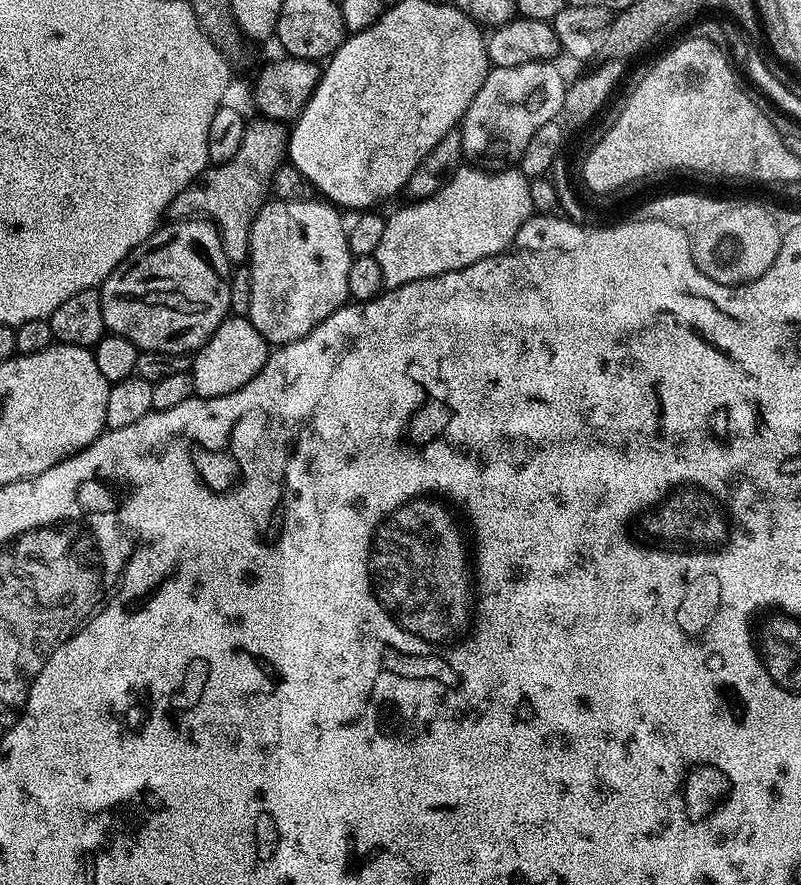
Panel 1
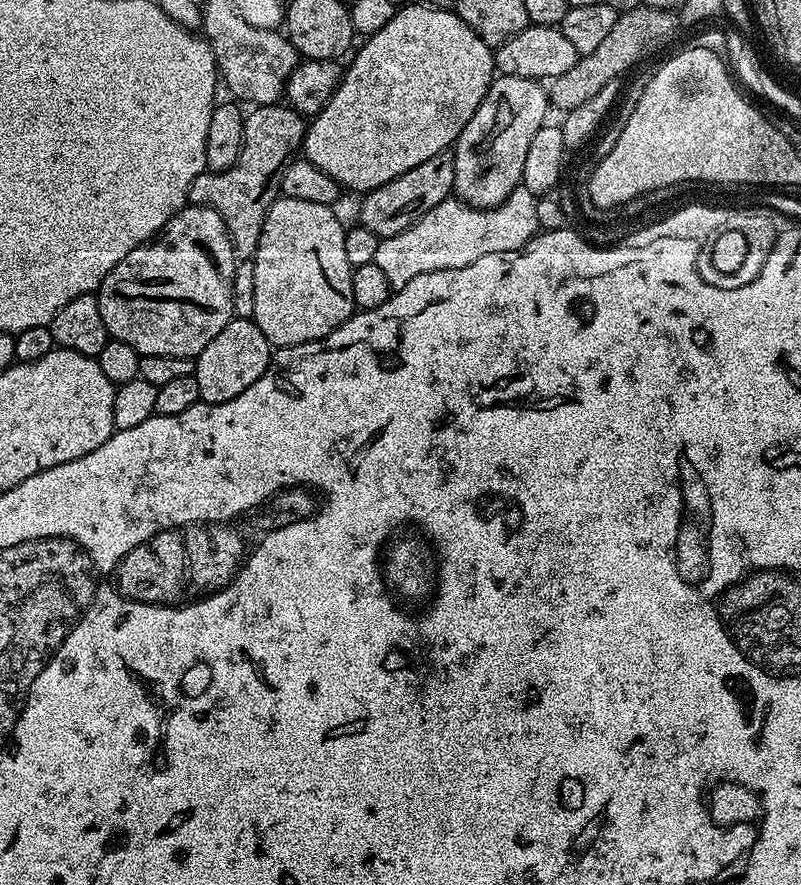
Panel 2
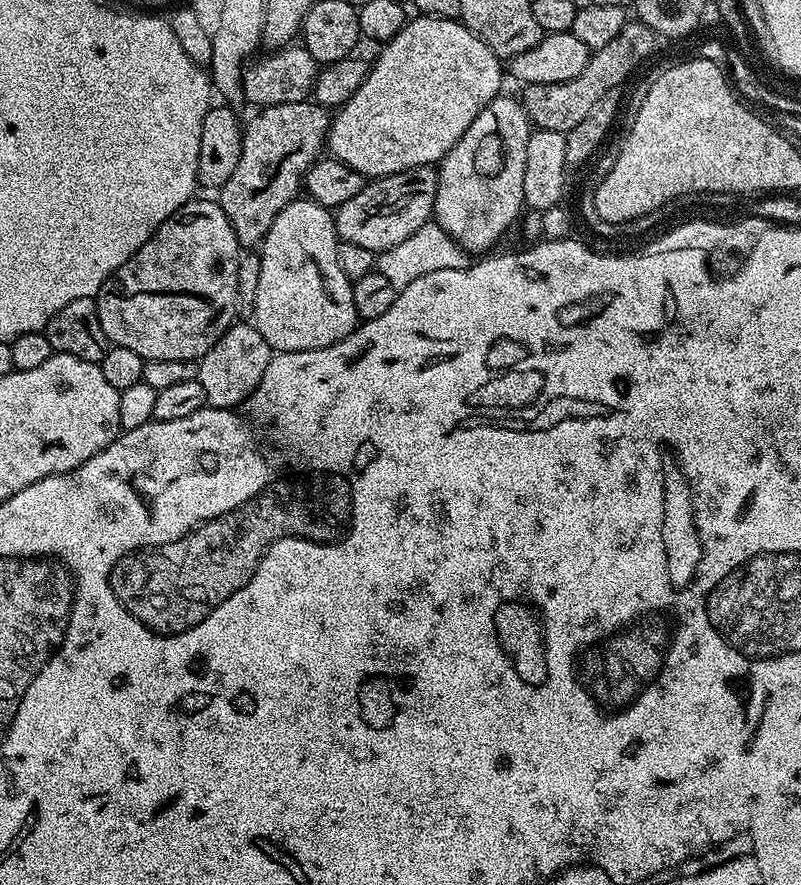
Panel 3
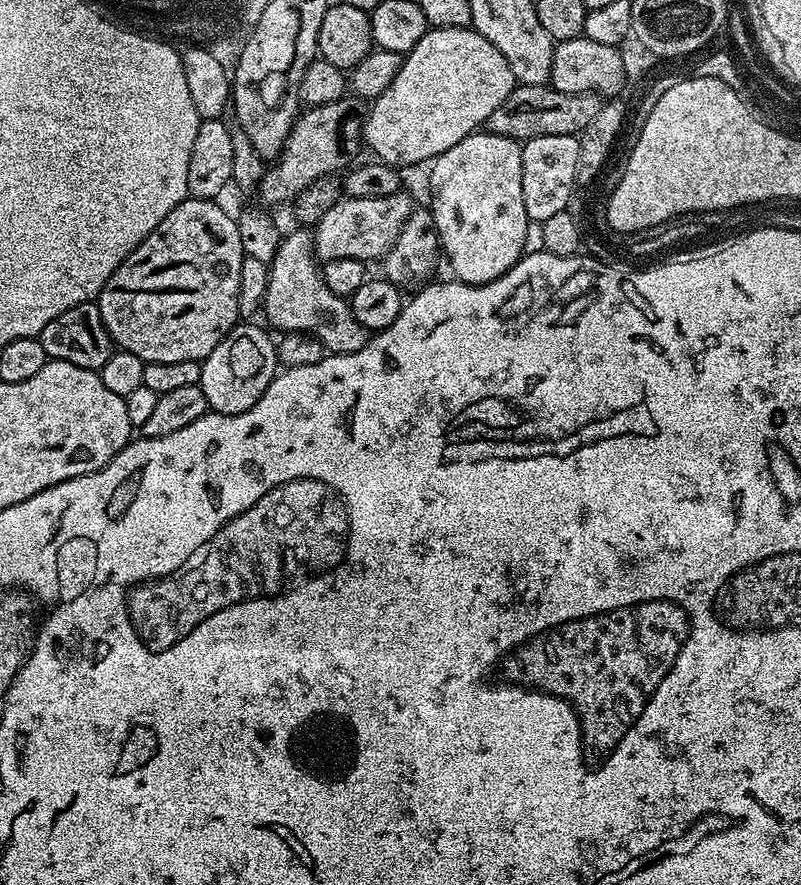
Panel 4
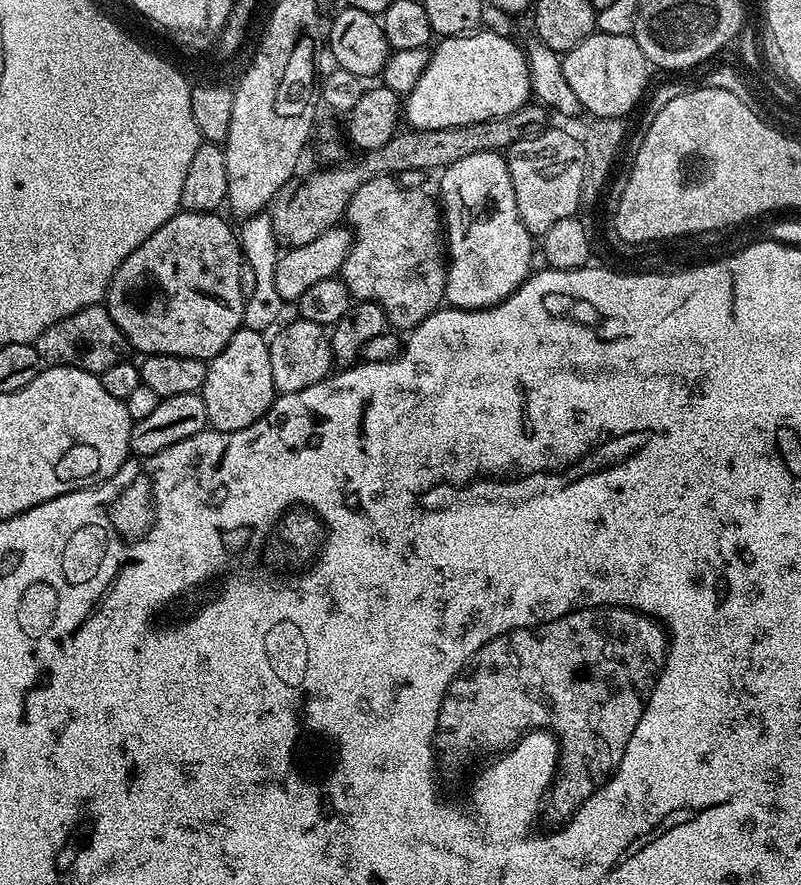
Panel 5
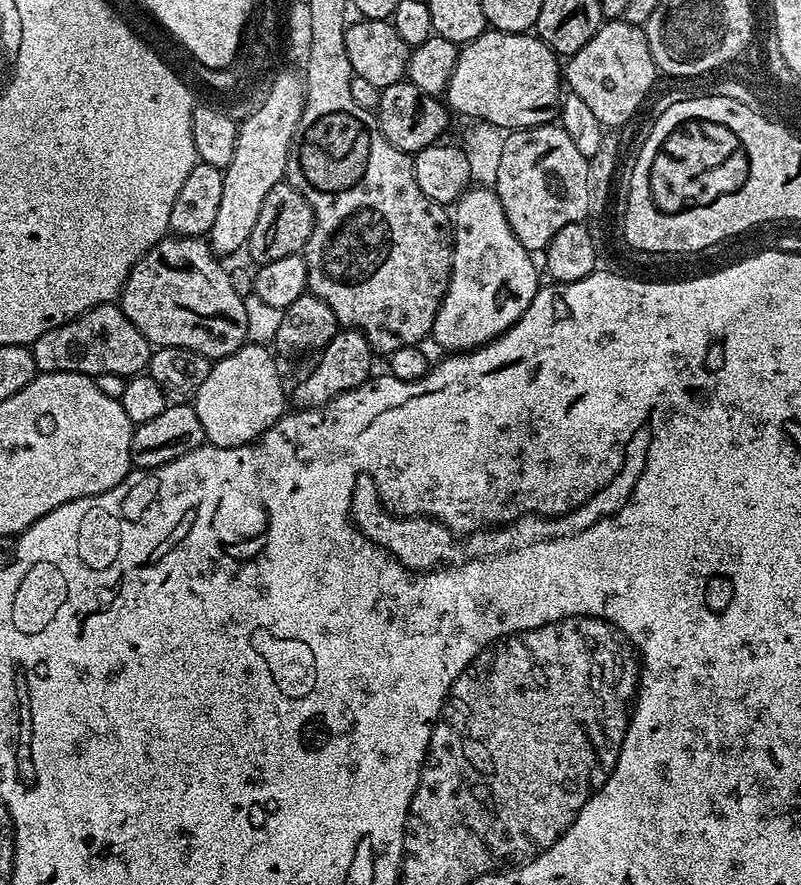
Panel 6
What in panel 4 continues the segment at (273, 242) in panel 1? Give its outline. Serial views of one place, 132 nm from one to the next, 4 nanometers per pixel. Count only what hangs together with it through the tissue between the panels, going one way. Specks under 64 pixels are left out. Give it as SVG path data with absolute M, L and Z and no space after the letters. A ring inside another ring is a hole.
M300 231L304 232L292 232L289 236L287 233L281 239L272 263L268 265L268 285L262 305L263 315L268 315L269 322L274 327L281 328L281 333L304 333L312 336L329 353L350 354L354 350L362 350L370 339L368 329L362 326L362 322L358 322L358 318L354 318L351 303L345 297L334 294L330 286L326 286L321 265L312 251L312 232Z

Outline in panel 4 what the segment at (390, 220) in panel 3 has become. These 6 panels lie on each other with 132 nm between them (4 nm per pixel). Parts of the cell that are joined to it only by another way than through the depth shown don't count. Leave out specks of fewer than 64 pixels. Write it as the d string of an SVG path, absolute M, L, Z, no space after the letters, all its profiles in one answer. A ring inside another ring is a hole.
M401 190L394 194L386 194L386 198L344 196L337 200L314 225L312 251L317 261L358 258L365 262L373 262L372 260L379 261L387 256L402 226L414 211L412 200L406 192Z

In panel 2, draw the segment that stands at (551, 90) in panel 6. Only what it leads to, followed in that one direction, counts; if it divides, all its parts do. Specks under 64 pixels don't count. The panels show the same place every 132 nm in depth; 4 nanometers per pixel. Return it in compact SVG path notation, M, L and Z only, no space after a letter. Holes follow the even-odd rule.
M424 2L408 4L405 8L403 5L394 14L394 18L390 18L390 22L386 22L386 26L382 26L382 30L378 30L378 34L367 37L361 44L364 45L360 49L358 49L359 47L355 49L357 52L356 57L352 60L352 65L343 69L340 84L334 90L328 103L315 116L311 117L304 133L302 145L303 155L311 164L318 166L323 172L328 172L330 178L334 178L341 189L353 188L357 194L374 190L378 186L406 174L414 166L422 166L422 162L434 158L434 154L449 151L462 134L462 130L466 130L466 122L470 122L470 118L474 118L474 110L478 110L482 98L486 98L488 87L492 85L494 79L494 52L489 44L462 17L456 15L455 11L429 8Z

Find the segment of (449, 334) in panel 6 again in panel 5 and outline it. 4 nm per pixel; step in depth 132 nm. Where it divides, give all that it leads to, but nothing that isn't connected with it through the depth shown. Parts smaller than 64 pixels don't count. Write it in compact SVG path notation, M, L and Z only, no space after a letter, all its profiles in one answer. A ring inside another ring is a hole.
M483 152L482 154L470 154L470 158L461 158L454 162L454 166L443 169L440 180L440 196L442 201L442 220L446 225L446 252L450 259L447 261L448 285L444 291L445 301L453 308L493 308L496 304L501 304L520 283L528 279L533 271L532 265L532 243L534 237L532 233L526 230L522 218L518 214L518 202L514 202L514 182L510 178L507 159L499 152Z

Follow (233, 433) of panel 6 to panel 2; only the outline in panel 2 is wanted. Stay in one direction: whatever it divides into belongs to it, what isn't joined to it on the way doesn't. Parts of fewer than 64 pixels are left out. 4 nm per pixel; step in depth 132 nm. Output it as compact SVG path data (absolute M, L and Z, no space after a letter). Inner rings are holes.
M233 318L227 326L218 330L218 338L206 346L199 356L195 357L196 371L194 373L198 382L200 399L205 404L221 404L230 402L242 394L242 390L250 390L258 378L268 369L272 361L273 345L258 330L255 320Z

